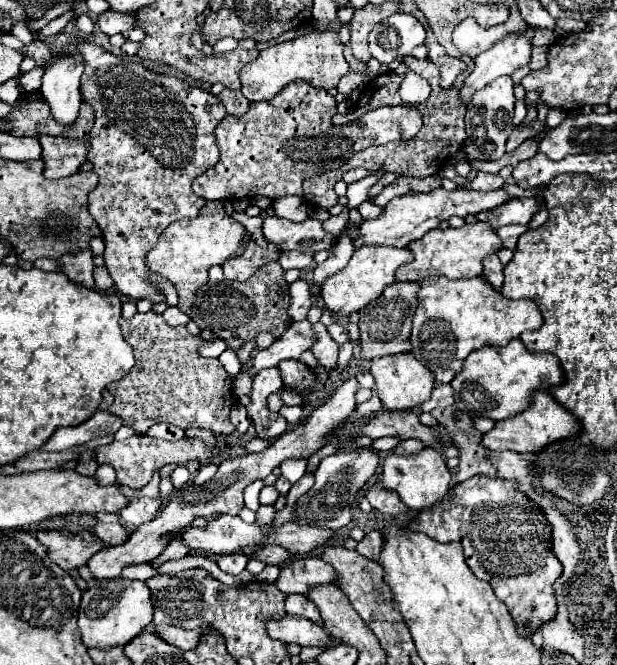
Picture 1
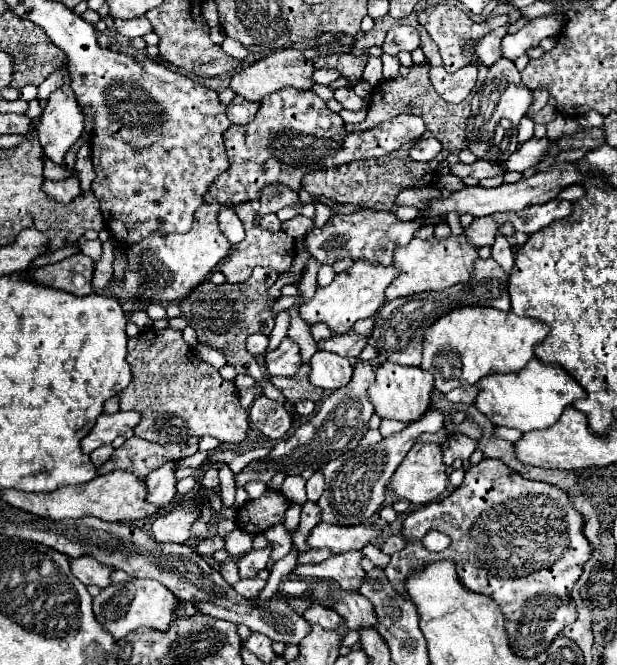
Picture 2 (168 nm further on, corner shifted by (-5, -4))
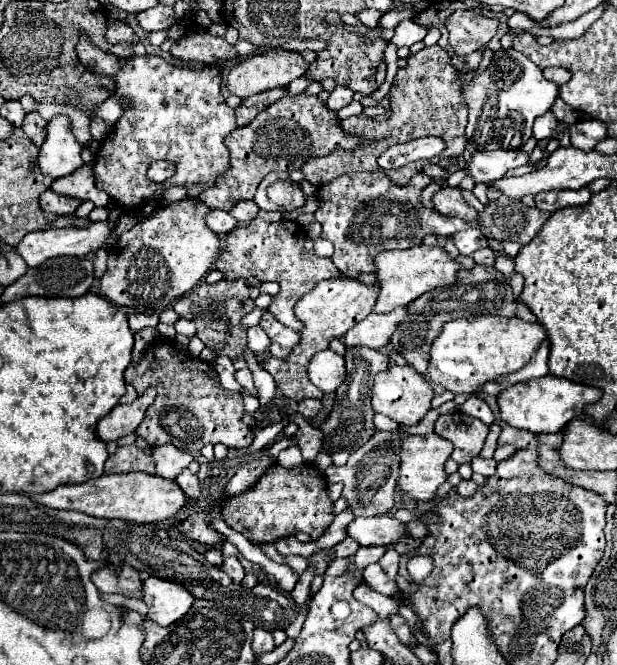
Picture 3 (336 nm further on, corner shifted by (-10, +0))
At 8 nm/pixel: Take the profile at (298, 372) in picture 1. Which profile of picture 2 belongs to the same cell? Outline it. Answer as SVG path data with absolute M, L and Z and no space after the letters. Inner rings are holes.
M288 336L282 340L282 344L276 350L268 352L264 360L270 376L294 376L302 366L298 344Z

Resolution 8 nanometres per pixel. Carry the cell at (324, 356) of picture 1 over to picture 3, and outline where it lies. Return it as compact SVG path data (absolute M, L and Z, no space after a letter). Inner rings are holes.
M321 350L311 358L311 364L307 368L309 380L323 392L333 394L341 382L345 380L345 362L343 356L335 354L333 350Z

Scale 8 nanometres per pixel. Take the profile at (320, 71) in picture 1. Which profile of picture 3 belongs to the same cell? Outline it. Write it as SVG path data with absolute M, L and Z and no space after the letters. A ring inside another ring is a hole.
M271 50L263 54L255 54L251 58L245 58L243 62L237 62L231 66L229 76L227 76L227 90L239 98L249 98L253 94L277 88L277 86L287 86L295 78L303 76L307 72L307 62L299 52L285 52L285 50Z

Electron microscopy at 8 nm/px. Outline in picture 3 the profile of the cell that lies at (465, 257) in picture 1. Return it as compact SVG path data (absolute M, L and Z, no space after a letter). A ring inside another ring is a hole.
M413 246L409 250L389 250L375 256L375 276L379 284L379 296L375 304L377 314L387 314L395 306L403 306L419 298L421 294L439 288L455 284L457 270L461 268L453 258L447 256L447 252L441 246Z

